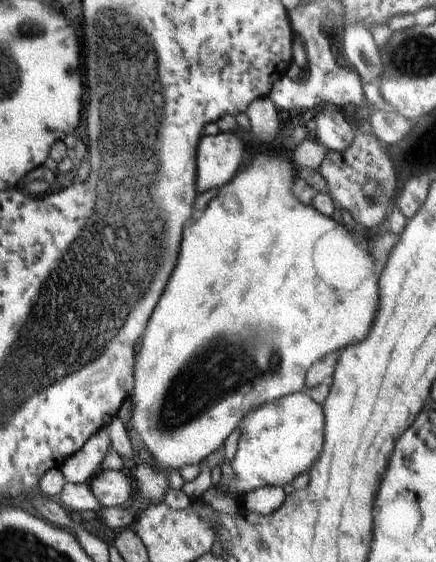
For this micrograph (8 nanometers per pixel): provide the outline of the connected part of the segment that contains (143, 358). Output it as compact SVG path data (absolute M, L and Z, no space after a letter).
M271 150L270 154L256 153L256 155L246 157L244 165L239 167L235 176L227 184L220 186L216 195L209 201L204 209L204 215L192 223L192 227L184 227L182 235L182 245L180 245L180 255L178 263L174 267L172 277L168 279L168 285L164 290L164 295L160 296L146 329L142 334L140 353L135 357L134 364L134 387L131 391L131 421L141 445L145 451L150 451L154 461L158 463L159 469L148 463L138 463L133 471L133 479L136 481L136 495L133 501L125 506L104 507L97 512L96 519L100 520L108 529L122 529L133 527L136 522L136 510L144 501L148 504L159 504L163 502L166 490L169 488L166 473L164 470L176 469L180 471L184 465L199 465L215 451L219 451L224 440L237 428L241 419L253 409L265 403L276 402L284 396L302 392L305 388L305 377L307 371L317 361L320 361L328 354L340 352L352 343L360 343L372 327L372 321L376 317L376 307L378 307L378 279L380 275L380 265L376 265L373 255L370 253L369 245L364 246L357 243L351 230L345 225L341 225L333 218L322 215L310 205L303 204L294 196L292 186L294 185L293 162Z

